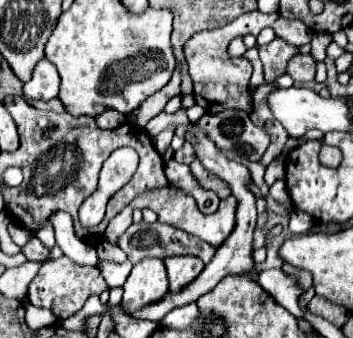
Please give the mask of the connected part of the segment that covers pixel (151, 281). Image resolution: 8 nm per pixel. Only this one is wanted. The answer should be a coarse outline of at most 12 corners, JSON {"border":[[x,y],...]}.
{"border":[[163,259],[137,263],[121,307],[133,313],[169,291]]}

